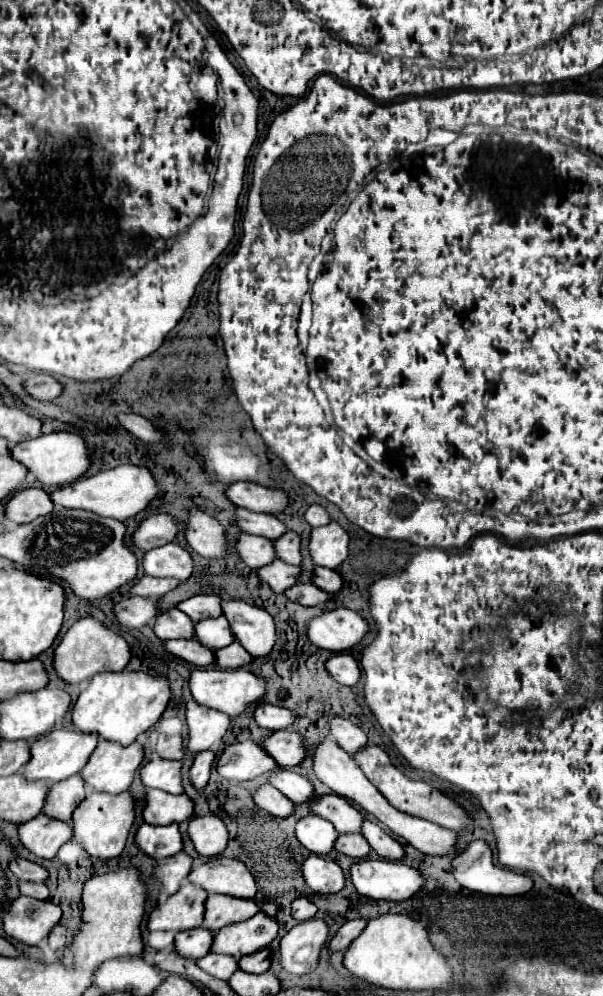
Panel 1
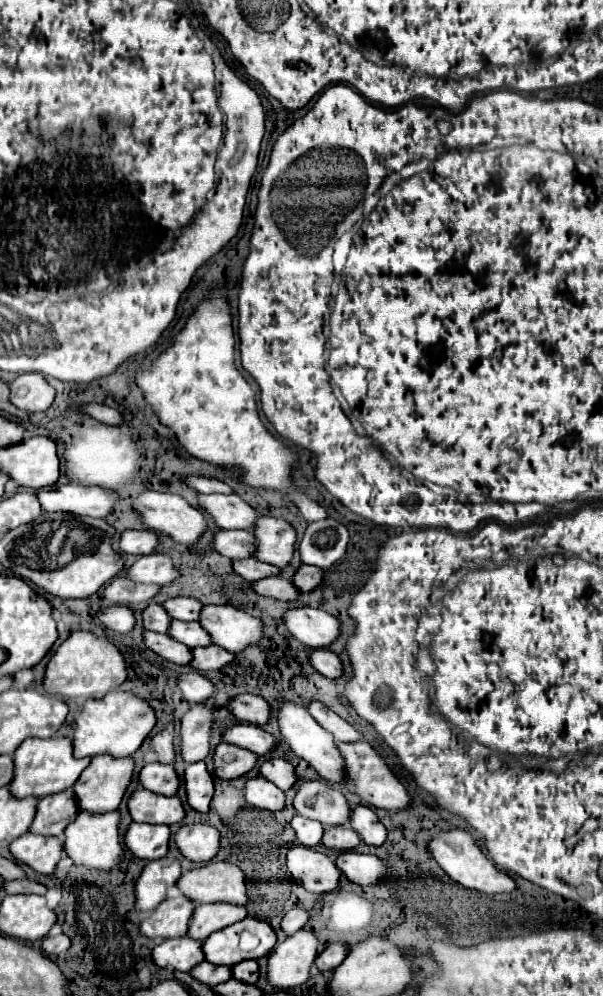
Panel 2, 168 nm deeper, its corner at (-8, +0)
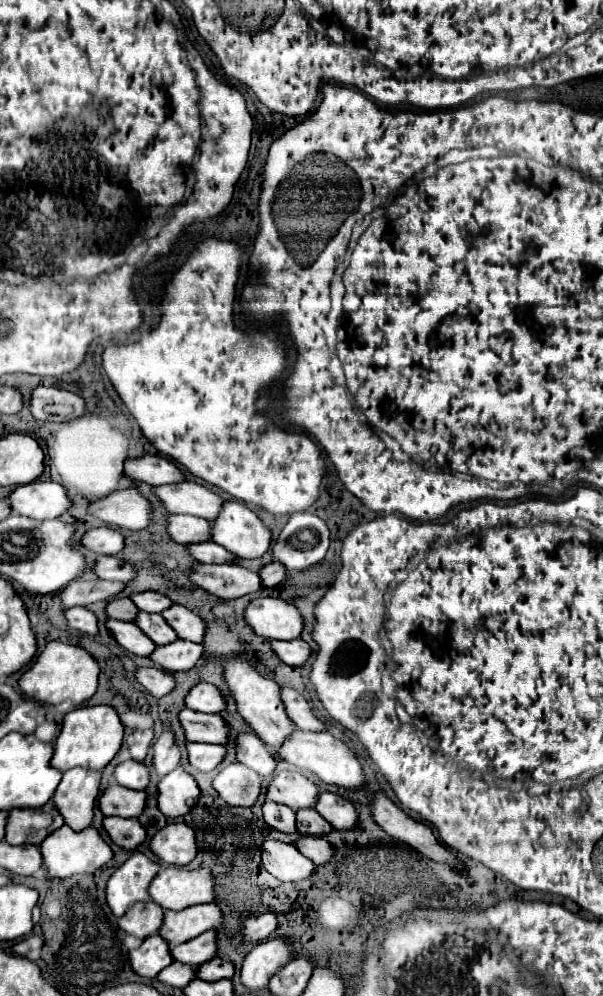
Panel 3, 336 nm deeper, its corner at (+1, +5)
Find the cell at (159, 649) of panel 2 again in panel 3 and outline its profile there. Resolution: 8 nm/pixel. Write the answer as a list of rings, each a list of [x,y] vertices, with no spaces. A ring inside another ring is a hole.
[[[109,619],[107,627],[113,633],[113,637],[117,639],[117,643],[125,651],[129,651],[133,655],[149,657],[155,651],[155,647],[157,647],[135,623],[125,623],[125,621],[117,621],[117,619]]]

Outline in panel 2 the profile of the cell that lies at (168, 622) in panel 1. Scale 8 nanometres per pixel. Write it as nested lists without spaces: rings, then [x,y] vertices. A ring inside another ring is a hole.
[[[148,604],[148,608],[142,612],[142,624],[146,630],[154,632],[168,632],[170,628],[170,616],[166,616],[166,610],[160,604]]]

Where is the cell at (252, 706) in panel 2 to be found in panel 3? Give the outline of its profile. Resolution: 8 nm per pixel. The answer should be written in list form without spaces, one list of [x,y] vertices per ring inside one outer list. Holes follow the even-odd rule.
[[[209,683],[195,685],[185,697],[185,705],[201,713],[221,713],[227,709],[225,695],[215,685],[209,685]]]

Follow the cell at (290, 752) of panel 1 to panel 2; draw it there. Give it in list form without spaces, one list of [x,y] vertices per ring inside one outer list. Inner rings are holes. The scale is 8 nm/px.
[[[234,724],[228,726],[222,734],[222,740],[228,744],[236,744],[240,748],[246,748],[258,756],[268,754],[270,748],[276,746],[276,738],[270,736],[268,732],[264,732],[258,726],[252,724]]]

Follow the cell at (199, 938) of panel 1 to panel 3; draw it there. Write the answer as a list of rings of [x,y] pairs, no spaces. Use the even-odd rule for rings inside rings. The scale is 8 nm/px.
[[[159,933],[147,937],[139,949],[129,951],[129,957],[131,957],[133,971],[147,979],[157,977],[159,971],[163,971],[173,963],[171,947]]]

